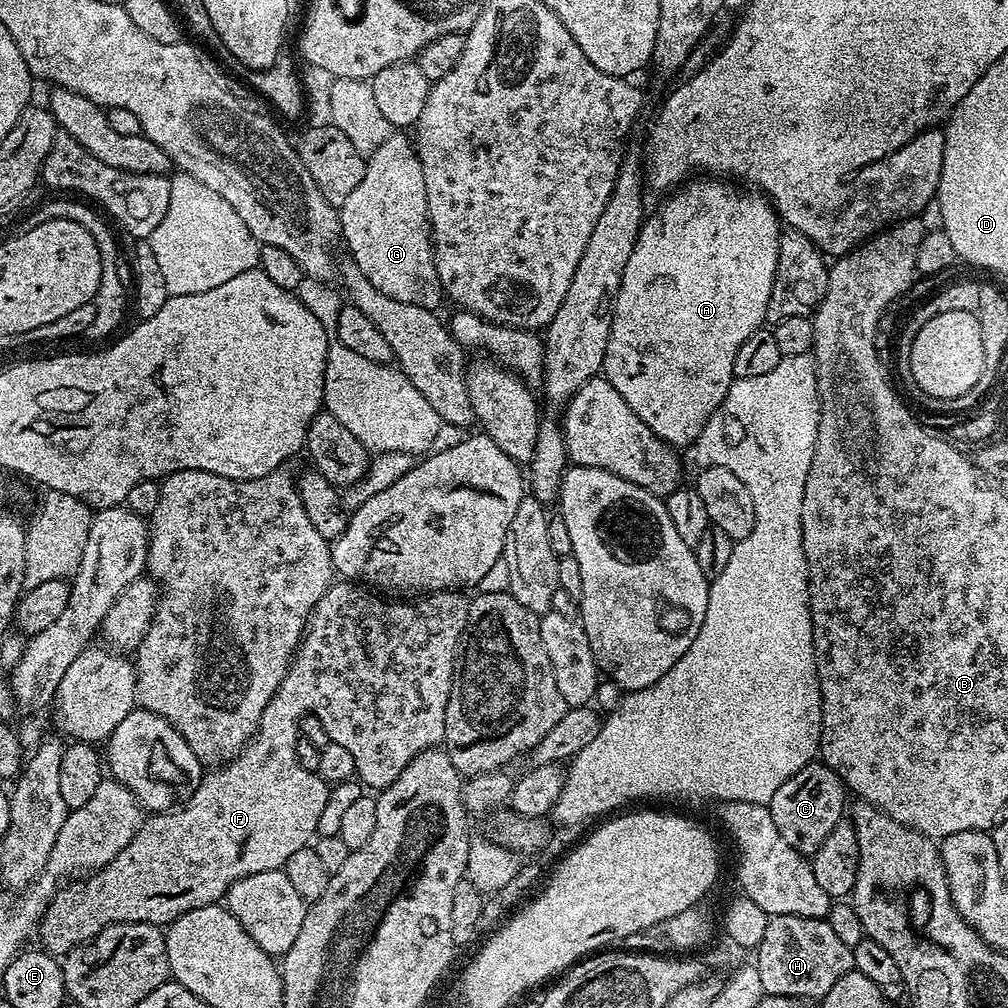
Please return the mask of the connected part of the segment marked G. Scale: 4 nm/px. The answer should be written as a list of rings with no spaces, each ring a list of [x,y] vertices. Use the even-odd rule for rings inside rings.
[[[393,131],[392,135],[386,138],[386,142],[382,142],[382,146],[378,146],[378,150],[374,150],[367,157],[362,182],[358,182],[358,186],[354,186],[350,198],[346,198],[344,205],[338,209],[340,213],[340,234],[343,243],[345,245],[348,243],[347,255],[354,262],[358,262],[362,274],[366,274],[366,278],[370,278],[370,282],[374,282],[374,286],[378,286],[378,290],[382,290],[382,294],[390,294],[390,298],[398,298],[398,302],[410,302],[414,306],[436,310],[439,309],[440,300],[442,301],[442,289],[436,269],[436,253],[432,250],[432,230],[428,222],[428,203],[426,202],[426,178],[422,178],[422,162],[416,153],[415,143],[409,137],[407,140],[404,136],[407,135],[403,131]]]

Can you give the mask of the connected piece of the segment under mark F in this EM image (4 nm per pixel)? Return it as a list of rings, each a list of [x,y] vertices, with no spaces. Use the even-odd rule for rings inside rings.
[[[333,582],[328,587],[326,594],[322,594],[322,598],[318,598],[318,604],[314,606],[312,616],[308,619],[307,629],[304,635],[300,637],[299,646],[296,647],[296,655],[292,657],[288,672],[282,678],[274,698],[270,698],[270,702],[260,719],[260,726],[256,735],[247,741],[231,759],[216,766],[221,766],[221,768],[216,768],[213,772],[211,770],[205,771],[203,778],[200,779],[198,790],[194,790],[192,797],[179,810],[169,810],[149,815],[144,823],[140,825],[138,834],[134,834],[132,841],[109,864],[105,864],[95,874],[73,879],[56,889],[56,893],[52,895],[52,901],[46,906],[44,917],[41,918],[38,929],[38,940],[40,936],[41,942],[44,943],[41,945],[47,951],[53,954],[66,954],[74,947],[87,944],[102,929],[111,924],[167,926],[184,912],[221,903],[227,897],[228,887],[250,874],[262,874],[263,872],[275,872],[283,869],[284,863],[290,858],[290,854],[296,853],[300,848],[309,847],[310,838],[316,836],[318,817],[322,815],[322,810],[326,807],[330,785],[319,772],[304,772],[300,768],[298,754],[295,750],[298,739],[298,725],[304,715],[316,715],[318,721],[322,722],[322,725],[326,728],[331,743],[346,746],[346,751],[354,758],[359,783],[368,790],[388,788],[402,774],[402,770],[406,770],[406,766],[410,766],[410,762],[414,762],[414,758],[418,758],[418,754],[422,754],[428,748],[443,745],[444,731],[446,730],[446,702],[450,698],[450,686],[456,673],[456,654],[460,650],[460,636],[464,633],[464,627],[466,626],[468,605],[470,603],[469,597],[460,590],[445,590],[421,595],[419,598],[413,599],[416,600],[413,604],[391,604],[388,600],[391,599],[369,590],[359,582]]]

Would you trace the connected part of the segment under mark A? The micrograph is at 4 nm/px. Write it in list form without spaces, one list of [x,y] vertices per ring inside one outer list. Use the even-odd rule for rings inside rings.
[[[724,178],[689,179],[661,200],[664,201],[657,206],[656,213],[653,216],[651,213],[640,225],[640,233],[634,242],[634,254],[630,254],[630,262],[626,262],[626,270],[622,270],[610,338],[606,342],[602,375],[611,382],[614,390],[618,390],[618,394],[622,394],[622,398],[626,398],[626,406],[630,406],[630,410],[634,410],[634,414],[638,414],[638,418],[642,418],[642,422],[646,422],[646,426],[650,426],[650,430],[654,430],[658,438],[662,438],[677,450],[683,450],[687,444],[688,447],[695,445],[706,422],[726,398],[734,379],[734,357],[742,347],[742,342],[746,342],[746,338],[750,338],[754,330],[765,327],[770,306],[770,290],[774,286],[774,270],[778,266],[778,238],[782,231],[782,221],[767,196],[757,194],[747,187],[737,186]]]

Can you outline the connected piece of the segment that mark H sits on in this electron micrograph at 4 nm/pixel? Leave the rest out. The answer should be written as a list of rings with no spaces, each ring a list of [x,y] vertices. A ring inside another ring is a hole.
[[[774,916],[766,926],[762,942],[754,949],[754,966],[762,978],[764,996],[795,996],[811,1002],[823,998],[847,972],[853,971],[853,949],[841,942],[827,919]]]

